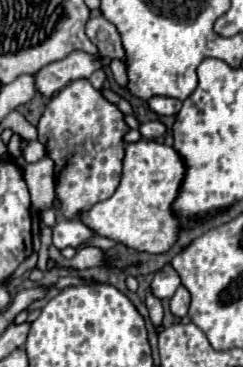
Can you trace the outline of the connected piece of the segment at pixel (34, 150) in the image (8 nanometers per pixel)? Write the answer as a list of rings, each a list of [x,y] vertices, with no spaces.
[[[38,141],[26,143],[26,163],[36,163],[44,157],[44,147]]]

